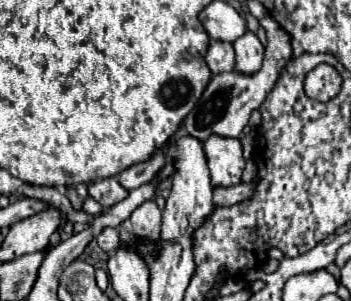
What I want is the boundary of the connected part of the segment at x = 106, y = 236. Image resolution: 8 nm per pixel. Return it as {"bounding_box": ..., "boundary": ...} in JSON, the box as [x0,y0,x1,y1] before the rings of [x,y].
{"bounding_box":[97,228,121,252],"boundary":[[[105,228],[99,236],[97,236],[97,244],[99,244],[99,248],[101,250],[105,250],[105,252],[115,252],[117,248],[119,248],[119,244],[121,244],[121,240],[119,240],[119,234],[115,232],[115,228]]]}

